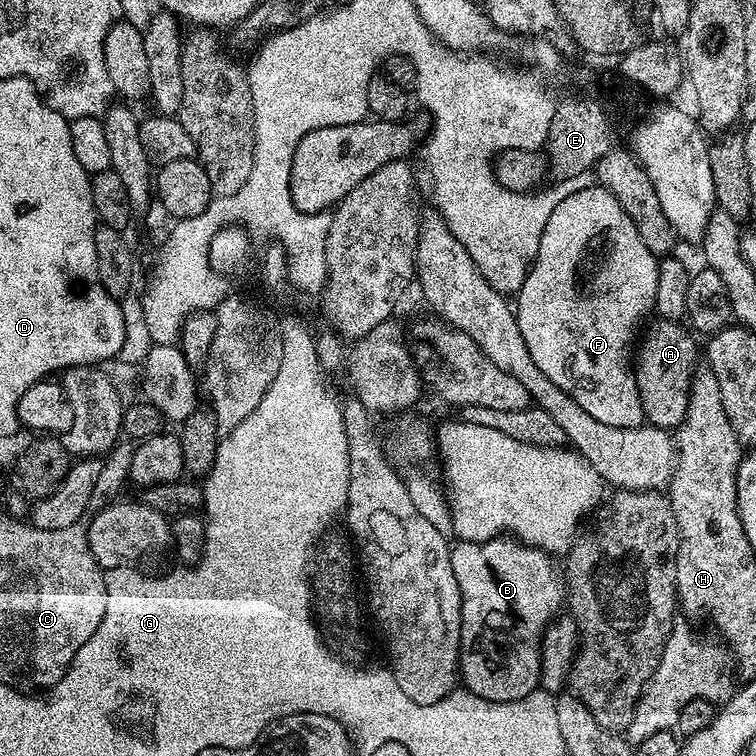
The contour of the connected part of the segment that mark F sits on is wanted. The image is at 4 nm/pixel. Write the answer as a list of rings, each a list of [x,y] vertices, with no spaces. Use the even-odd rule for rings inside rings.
[[[593,186],[593,188],[580,188],[577,192],[570,193],[569,196],[566,194],[560,196],[558,206],[554,206],[554,214],[550,214],[550,222],[546,222],[546,230],[542,230],[542,242],[538,242],[538,254],[532,262],[532,267],[528,269],[520,291],[515,293],[514,311],[518,330],[522,330],[522,338],[526,338],[526,350],[530,350],[530,358],[534,358],[534,366],[538,366],[538,370],[542,370],[542,374],[546,374],[546,378],[550,378],[554,386],[561,388],[571,400],[578,406],[582,406],[582,410],[586,410],[590,418],[604,422],[606,426],[639,428],[645,423],[634,371],[634,341],[641,331],[640,323],[643,322],[644,315],[653,311],[654,290],[658,290],[659,273],[657,256],[650,250],[646,250],[642,238],[638,238],[638,230],[634,230],[634,222],[630,222],[630,214],[622,210],[618,198],[614,198],[610,190]]]

